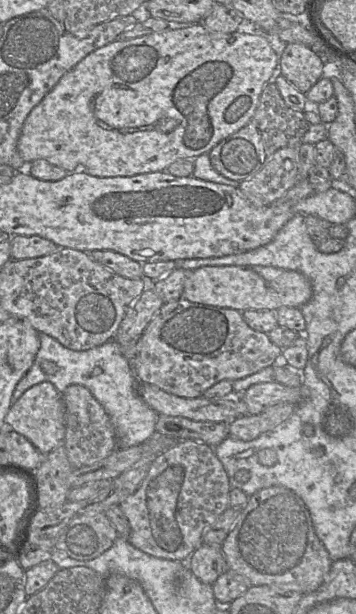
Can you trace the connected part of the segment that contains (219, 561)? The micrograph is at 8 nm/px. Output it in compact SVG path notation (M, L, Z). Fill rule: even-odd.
M200 545L187 560L191 572L203 583L212 585L226 570L225 559L218 545Z

